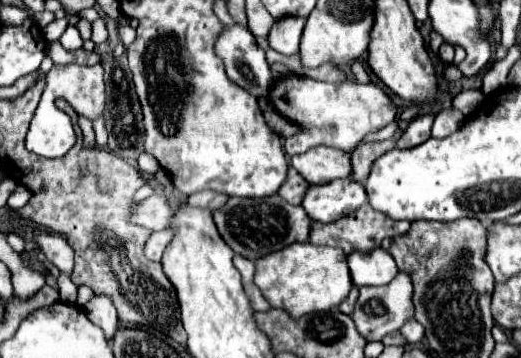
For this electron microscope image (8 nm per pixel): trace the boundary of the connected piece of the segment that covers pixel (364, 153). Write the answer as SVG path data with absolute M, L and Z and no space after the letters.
M401 130L397 132L397 136L393 136L393 140L385 140L385 142L367 142L367 144L359 144L353 154L351 154L351 166L353 166L353 172L351 172L351 180L355 182L363 182L369 172L371 172L371 164L385 152L393 150L395 148L395 142L397 138L401 136Z

